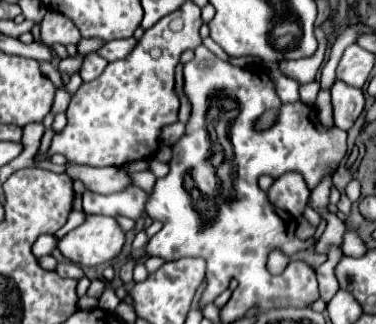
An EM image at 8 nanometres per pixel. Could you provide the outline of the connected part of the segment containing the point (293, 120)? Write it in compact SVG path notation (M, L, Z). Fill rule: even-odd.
M205 46L195 48L195 58L185 64L185 92L193 106L191 120L187 122L185 136L173 146L171 172L157 180L145 204L147 214L163 222L163 228L149 240L147 254L161 256L167 262L183 256L203 256L207 260L207 288L201 296L201 308L227 290L229 280L239 274L245 274L245 284L257 282L257 294L263 292L265 308L271 308L271 304L275 308L309 306L319 298L317 278L313 268L297 260L295 254L311 246L311 242L303 242L295 236L293 218L281 214L281 210L267 200L265 192L257 186L257 178L269 174L277 180L285 172L299 172L312 190L321 182L321 176L335 174L339 168L347 154L347 134L339 128L323 126L315 110L300 100L295 104L282 103L273 84L265 84L259 74L251 70L219 60ZM269 108L281 108L281 118L273 128L257 132L253 122ZM211 112L221 112L221 116L225 116L229 142L233 144L235 176L229 192L223 190L223 182L209 162L213 150L207 118L211 118ZM273 248L281 248L293 258L279 276L269 274L265 268L267 254Z

